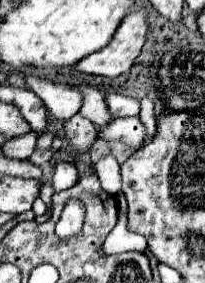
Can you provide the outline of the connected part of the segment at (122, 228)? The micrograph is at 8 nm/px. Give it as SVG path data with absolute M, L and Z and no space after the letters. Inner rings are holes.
M119 213L117 225L115 225L115 229L107 235L107 239L105 239L105 243L103 243L103 249L105 249L109 255L111 255L111 253L125 253L125 251L137 251L137 253L147 255L145 237L141 237L139 233L129 233L127 215L123 215L123 213Z

